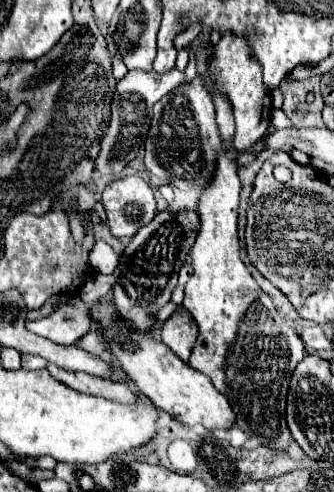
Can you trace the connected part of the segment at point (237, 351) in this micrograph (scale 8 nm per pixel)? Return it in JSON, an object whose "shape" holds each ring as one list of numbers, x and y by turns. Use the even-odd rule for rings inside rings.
{"shape":[[216,91,214,97,216,107,216,125,222,141,222,149,216,151,216,169,214,175,208,181,208,187,202,189,200,201,196,207,200,227,196,233,196,241,190,249,192,257,192,277,184,287,184,309,192,313,192,317,198,323,200,335,196,341,196,347,192,351,192,357,188,365,204,375,208,375,218,391,222,391,234,413,236,413,236,427,240,427,250,437,258,437,264,445,272,445,272,449,286,451,286,445,292,441,292,435,288,431,288,425,284,421,286,417,286,393,288,393,288,381,296,365,304,357,304,341,300,335,286,323,286,319,274,309,272,299,260,291,244,263,240,261,240,247,238,247,238,195,240,195,240,179,238,179,238,151,232,145,234,139,234,115,232,105,228,97,222,91]]}

